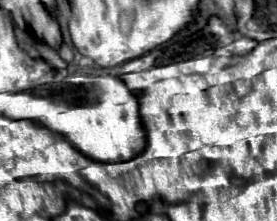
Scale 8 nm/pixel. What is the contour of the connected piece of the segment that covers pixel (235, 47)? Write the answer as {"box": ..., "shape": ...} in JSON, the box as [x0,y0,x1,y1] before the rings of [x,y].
{"box":[225,36,257,54],"shape":[[[243,36],[243,38],[235,40],[235,42],[231,42],[229,46],[225,46],[225,50],[227,50],[227,52],[231,52],[231,54],[247,54],[247,52],[251,52],[255,46],[257,46],[257,42],[255,42],[255,40],[251,40],[251,38]]]}

